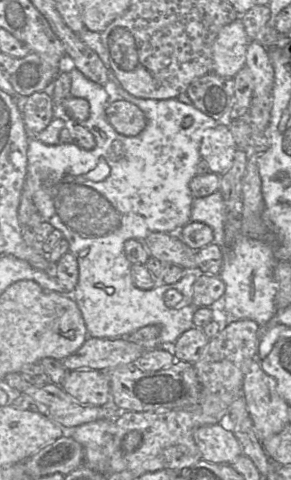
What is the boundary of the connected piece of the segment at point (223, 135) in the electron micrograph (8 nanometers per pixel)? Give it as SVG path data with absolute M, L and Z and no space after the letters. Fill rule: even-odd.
M219 121L217 126L205 130L200 145L200 155L208 163L211 172L220 176L226 173L233 164L236 150L237 144L229 130L228 121Z

